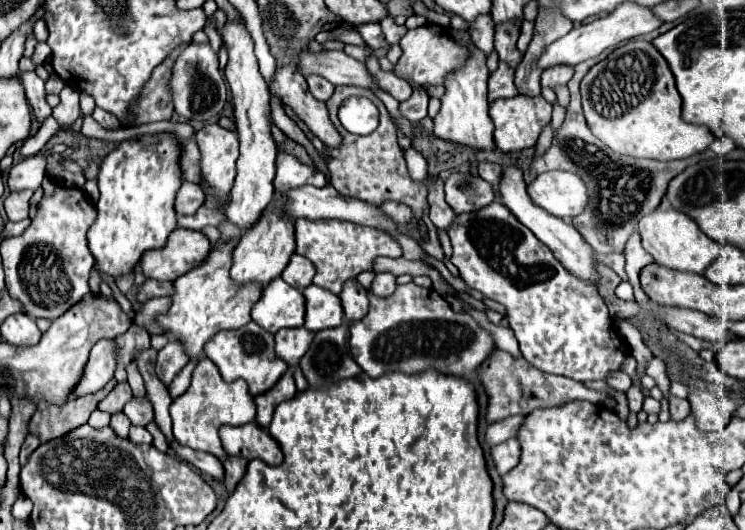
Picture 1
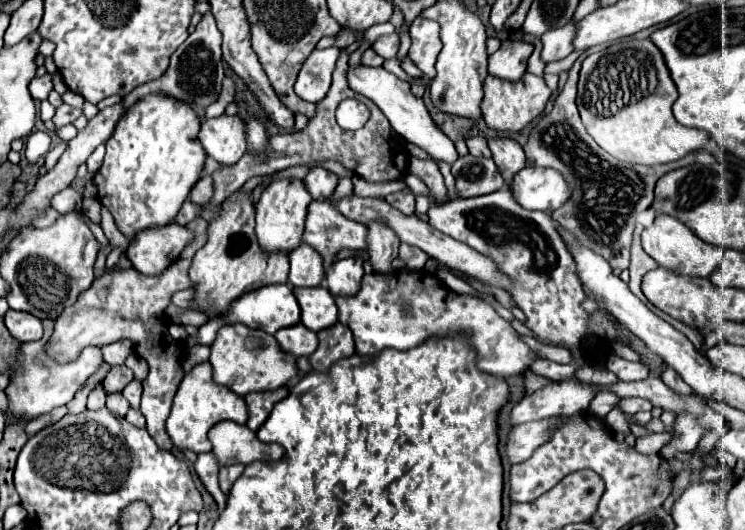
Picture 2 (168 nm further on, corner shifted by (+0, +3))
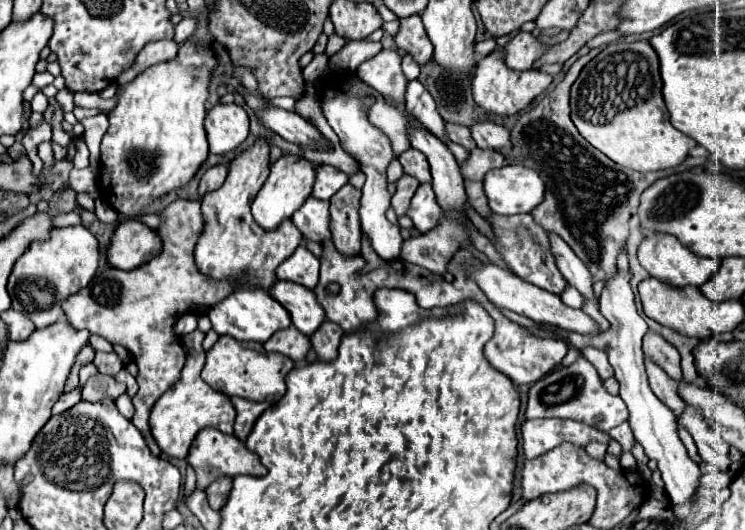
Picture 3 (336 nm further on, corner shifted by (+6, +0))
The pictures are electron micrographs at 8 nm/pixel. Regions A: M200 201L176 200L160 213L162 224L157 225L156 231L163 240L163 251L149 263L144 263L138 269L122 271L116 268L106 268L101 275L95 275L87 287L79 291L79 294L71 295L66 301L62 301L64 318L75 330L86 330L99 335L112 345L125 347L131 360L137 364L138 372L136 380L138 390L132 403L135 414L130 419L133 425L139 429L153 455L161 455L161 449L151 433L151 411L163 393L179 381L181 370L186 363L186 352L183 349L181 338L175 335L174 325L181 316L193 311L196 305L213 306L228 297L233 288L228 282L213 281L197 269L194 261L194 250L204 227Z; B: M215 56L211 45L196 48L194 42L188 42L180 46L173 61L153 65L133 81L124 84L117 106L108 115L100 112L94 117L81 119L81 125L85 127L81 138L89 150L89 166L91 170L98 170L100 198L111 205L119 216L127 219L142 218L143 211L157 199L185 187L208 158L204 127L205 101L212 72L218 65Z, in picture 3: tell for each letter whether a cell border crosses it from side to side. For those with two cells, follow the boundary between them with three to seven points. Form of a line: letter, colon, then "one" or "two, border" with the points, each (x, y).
A: one
B: two, border (108, 115), (108, 126), (99, 143), (98, 169)

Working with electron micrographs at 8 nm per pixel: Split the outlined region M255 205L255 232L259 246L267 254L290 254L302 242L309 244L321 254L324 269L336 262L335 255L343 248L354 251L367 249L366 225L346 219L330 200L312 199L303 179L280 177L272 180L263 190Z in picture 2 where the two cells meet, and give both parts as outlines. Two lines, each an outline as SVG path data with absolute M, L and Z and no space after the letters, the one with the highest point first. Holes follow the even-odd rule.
M280 177L272 180L263 190L259 202L255 205L255 232L259 246L267 254L290 254L302 244L306 222L307 207L312 196L307 191L303 179Z
M311 199L307 207L302 242L309 244L321 254L324 260L324 269L328 269L336 262L334 258L337 252L343 248L365 251L367 249L367 233L366 225L346 219L346 216L342 216L337 208L333 207L330 200Z

